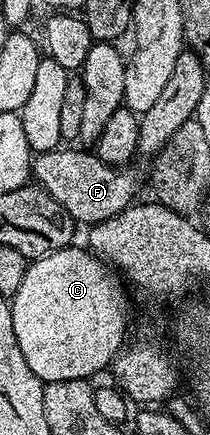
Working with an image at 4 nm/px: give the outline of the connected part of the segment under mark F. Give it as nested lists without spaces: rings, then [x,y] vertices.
[[[57,147],[50,153],[39,154],[32,162],[31,172],[38,185],[52,195],[76,223],[91,227],[133,204],[136,181],[127,173],[127,168],[107,165],[92,151],[83,153],[80,149],[72,149],[76,147],[64,148]]]

